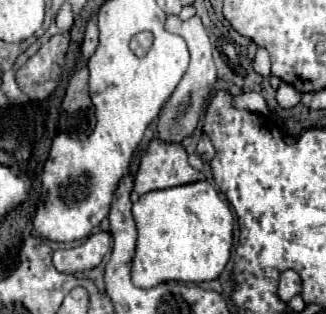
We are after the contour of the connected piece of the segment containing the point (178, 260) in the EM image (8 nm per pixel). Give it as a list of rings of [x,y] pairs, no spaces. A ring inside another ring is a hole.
[[[209,182],[143,194],[131,208],[137,224],[137,246],[131,260],[131,280],[139,288],[161,282],[215,280],[229,262],[233,244],[233,214]]]

